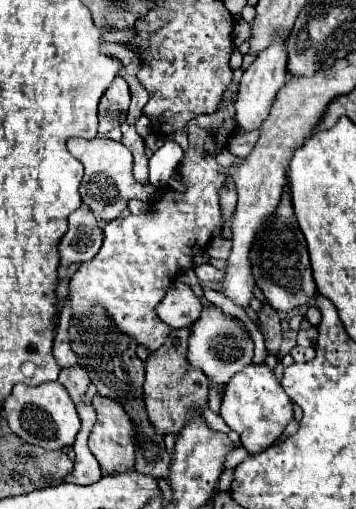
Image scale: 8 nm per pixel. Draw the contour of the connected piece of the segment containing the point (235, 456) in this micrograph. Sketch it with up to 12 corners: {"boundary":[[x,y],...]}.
{"boundary":[[243,446],[231,450],[223,468],[235,468],[247,458]]}

